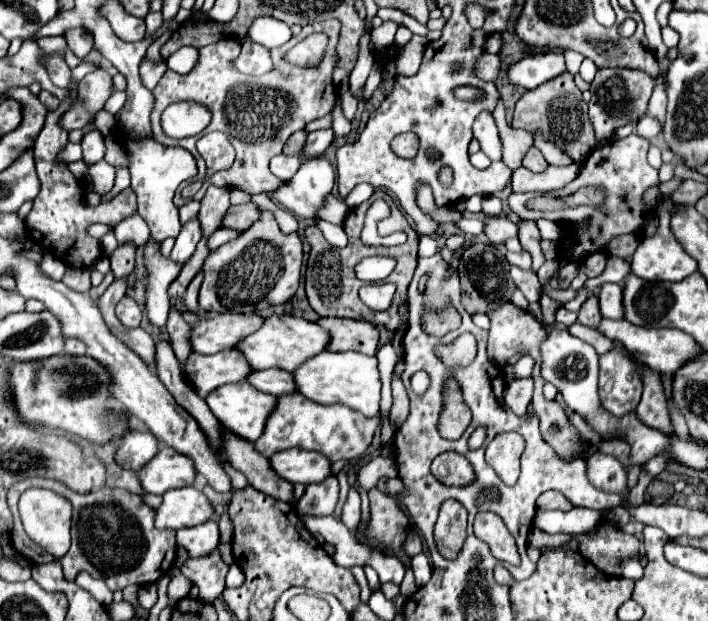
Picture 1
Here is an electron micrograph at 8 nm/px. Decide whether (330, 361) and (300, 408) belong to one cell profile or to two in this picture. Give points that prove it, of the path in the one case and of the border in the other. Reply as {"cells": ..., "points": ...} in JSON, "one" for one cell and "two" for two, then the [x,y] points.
{"cells":"two","points":[[296,393],[305,396],[306,399],[312,400],[317,404],[344,404],[346,407],[358,410],[363,416],[369,418],[374,418],[379,414]]}

